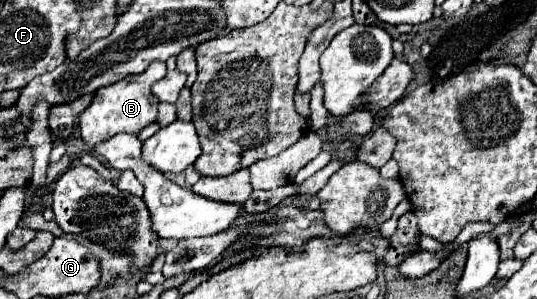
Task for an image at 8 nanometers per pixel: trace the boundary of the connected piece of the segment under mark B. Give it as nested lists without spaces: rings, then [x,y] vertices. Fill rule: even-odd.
[[[154,61],[154,63],[148,65],[148,69],[144,73],[126,75],[126,77],[114,81],[112,85],[100,87],[92,95],[92,103],[78,117],[82,139],[86,143],[100,143],[100,141],[104,141],[104,139],[108,139],[116,133],[134,133],[136,135],[146,125],[154,123],[158,99],[152,95],[150,87],[152,87],[154,81],[162,79],[164,75],[166,75],[166,63]]]

